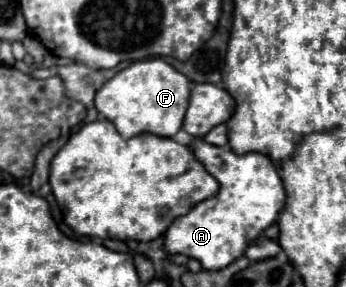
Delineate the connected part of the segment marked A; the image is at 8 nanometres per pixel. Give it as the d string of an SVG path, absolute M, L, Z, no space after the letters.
M202 139L190 147L196 159L204 163L206 171L220 181L220 193L194 205L186 215L174 219L174 223L164 233L164 251L182 253L186 257L198 259L204 269L218 271L242 257L248 249L248 243L258 239L260 233L278 219L286 201L286 191L276 167L266 155L236 155L228 147L208 145Z

